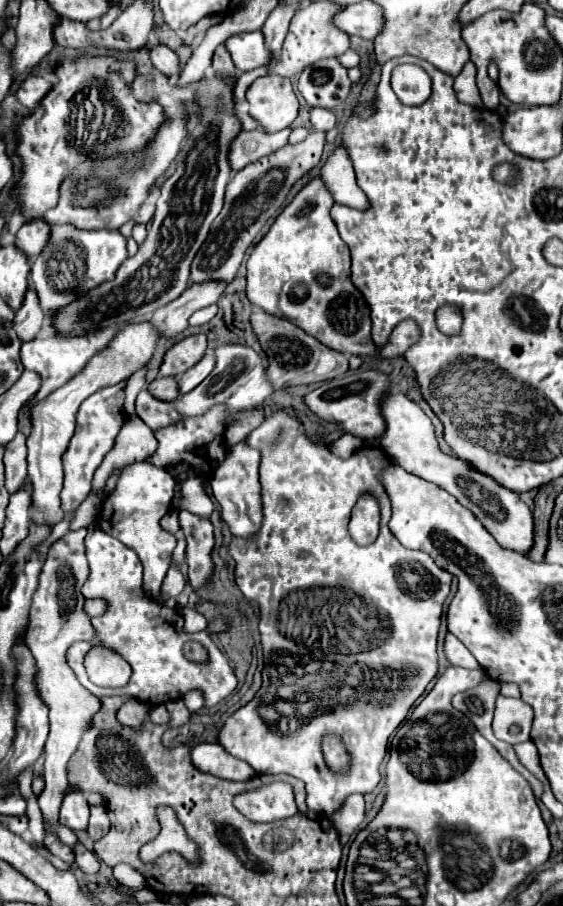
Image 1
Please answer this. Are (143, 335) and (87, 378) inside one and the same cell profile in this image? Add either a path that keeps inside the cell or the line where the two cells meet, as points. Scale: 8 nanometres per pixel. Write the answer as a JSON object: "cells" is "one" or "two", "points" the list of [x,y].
{"cells":"one","points":[[118,366]]}

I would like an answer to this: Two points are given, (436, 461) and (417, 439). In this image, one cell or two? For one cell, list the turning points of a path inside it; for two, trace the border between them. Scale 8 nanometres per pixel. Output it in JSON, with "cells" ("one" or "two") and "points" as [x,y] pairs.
{"cells":"one","points":[[423,453]]}

